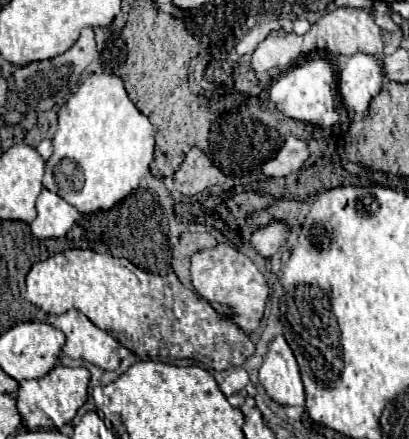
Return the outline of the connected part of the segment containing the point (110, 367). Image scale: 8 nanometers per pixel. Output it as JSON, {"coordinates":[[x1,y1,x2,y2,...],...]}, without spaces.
{"coordinates":[[70,309,52,319,52,325,66,335,62,353,72,359,86,359,106,371,114,371,120,365,114,349,118,341,106,331,98,329,84,313]]}

